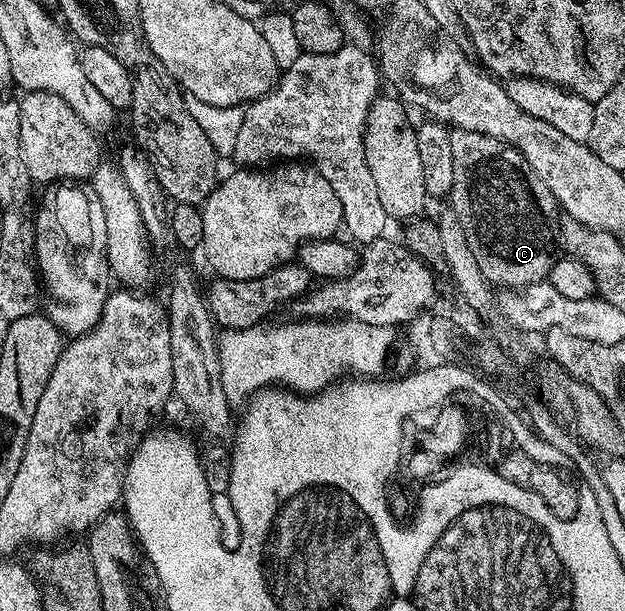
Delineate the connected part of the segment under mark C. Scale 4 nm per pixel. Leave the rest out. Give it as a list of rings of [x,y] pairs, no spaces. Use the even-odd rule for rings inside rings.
[[[453,128],[449,137],[451,158],[455,162],[455,178],[447,200],[448,203],[453,203],[453,212],[458,220],[456,223],[467,238],[467,246],[471,254],[475,254],[475,262],[479,262],[479,270],[485,275],[485,279],[490,285],[502,286],[507,290],[526,288],[548,281],[551,266],[555,266],[563,252],[563,216],[551,190],[547,190],[539,174],[531,170],[527,158],[523,158],[518,148],[512,148],[510,144],[491,138],[487,134],[463,128]]]

